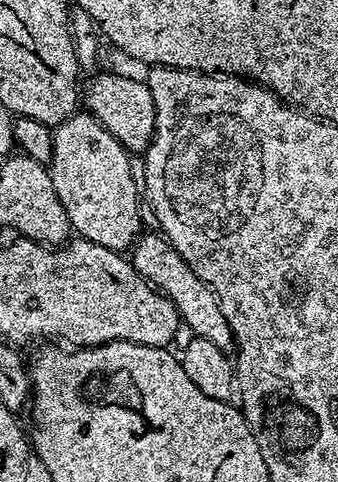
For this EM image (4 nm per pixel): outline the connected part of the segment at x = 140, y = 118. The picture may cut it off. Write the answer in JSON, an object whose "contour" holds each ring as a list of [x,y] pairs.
{"contour":[[[97,72],[88,90],[83,90],[82,101],[87,112],[118,139],[118,143],[128,150],[129,154],[140,155],[148,148],[156,132],[156,108],[147,84],[143,80],[135,81],[132,77],[119,77],[116,73]]]}

